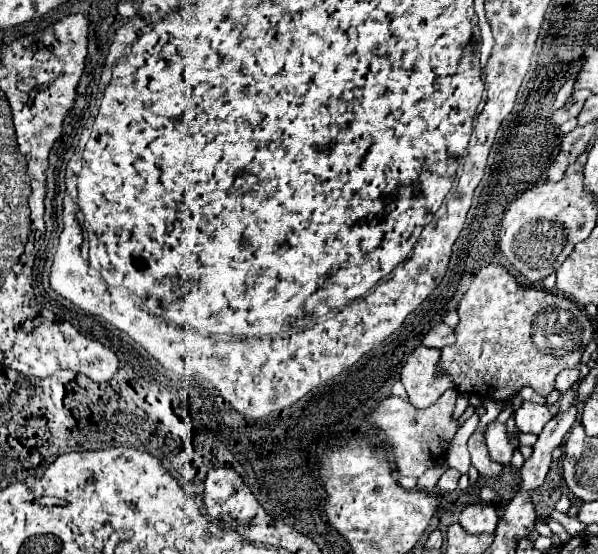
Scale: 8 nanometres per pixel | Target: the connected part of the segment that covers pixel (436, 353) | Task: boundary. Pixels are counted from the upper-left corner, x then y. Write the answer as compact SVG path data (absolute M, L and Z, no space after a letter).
M416 347L406 365L402 367L402 383L406 387L408 399L414 407L430 407L444 389L454 387L446 373L440 373L440 349Z

